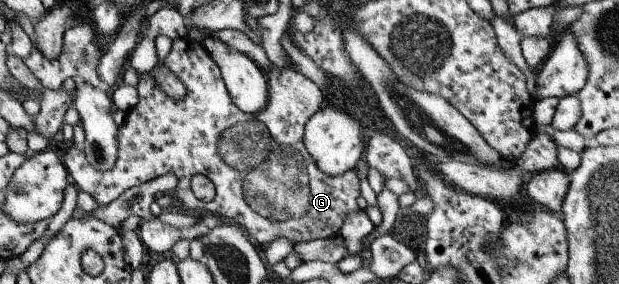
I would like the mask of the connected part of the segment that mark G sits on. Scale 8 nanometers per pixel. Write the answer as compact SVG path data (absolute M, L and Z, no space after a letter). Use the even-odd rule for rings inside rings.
M187 35L170 42L171 48L163 64L184 84L185 96L181 100L173 100L158 89L149 72L139 75L136 85L138 103L125 112L116 132L115 166L107 172L98 172L88 165L82 150L78 151L72 146L63 163L69 182L92 197L97 206L105 206L132 186L146 183L164 174L172 174L177 179L175 188L169 193L175 202L174 209L204 209L210 214L218 215L224 223L240 225L247 237L260 245L270 243L276 237L285 237L292 245L316 238L336 237L344 216L360 210L356 203L359 196L359 179L353 169L337 176L322 173L304 147L305 123L325 103L320 88L300 72L272 66L265 73L267 100L264 107L255 114L244 113L234 105L226 91L220 70L201 46L201 42ZM196 173L208 177L215 187L215 198L208 203L194 198L190 192L190 177Z

